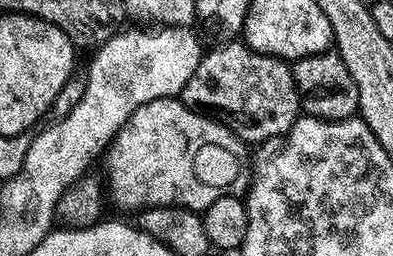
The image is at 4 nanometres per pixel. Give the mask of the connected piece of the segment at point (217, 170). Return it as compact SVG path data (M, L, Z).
M168 98L166 100L154 100L145 106L141 106L119 127L119 133L111 139L110 144L105 149L105 157L107 156L107 188L105 184L105 192L111 200L119 208L124 208L132 214L138 213L145 208L160 208L161 206L173 206L174 208L189 208L192 212L202 213L204 208L208 208L213 202L217 202L217 198L222 196L238 196L242 197L246 193L251 182L252 165L249 163L249 148L244 141L232 134L224 124L220 124L218 120L213 120L209 116L204 116L202 112L194 112L192 108L188 108L179 98Z

